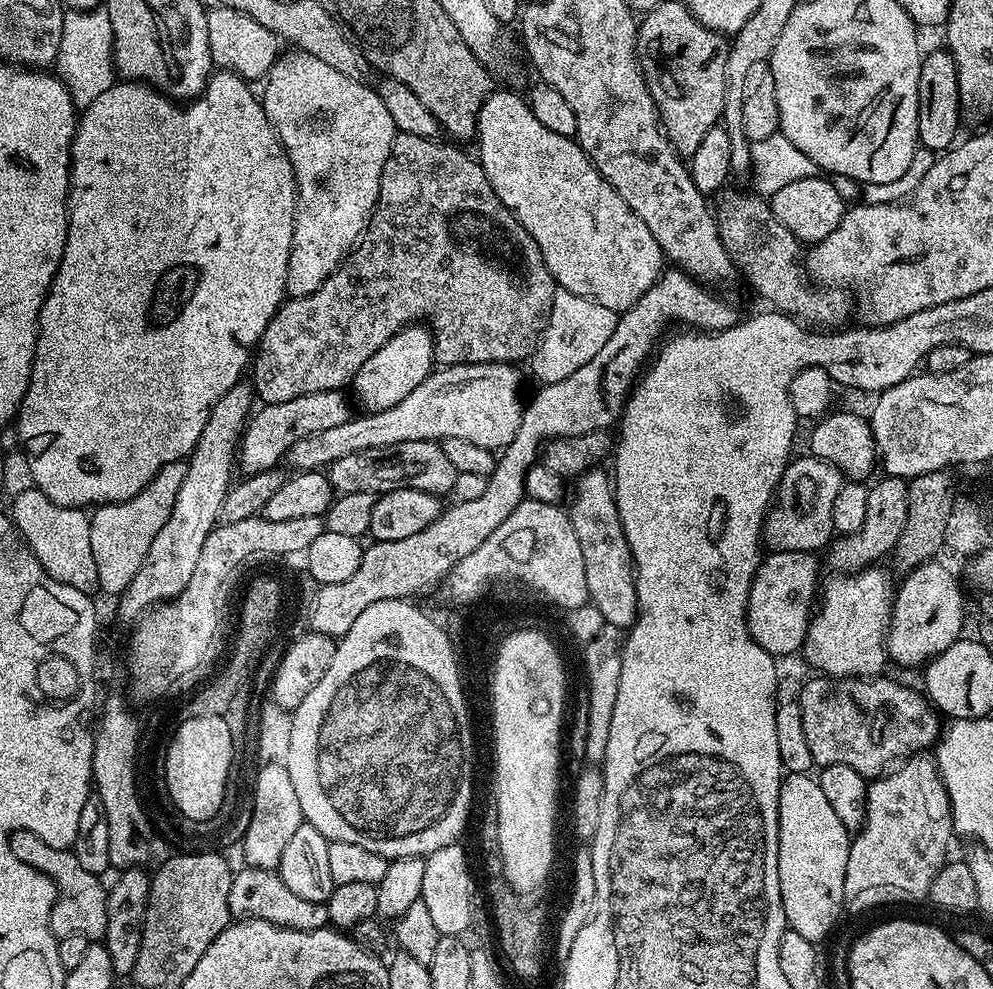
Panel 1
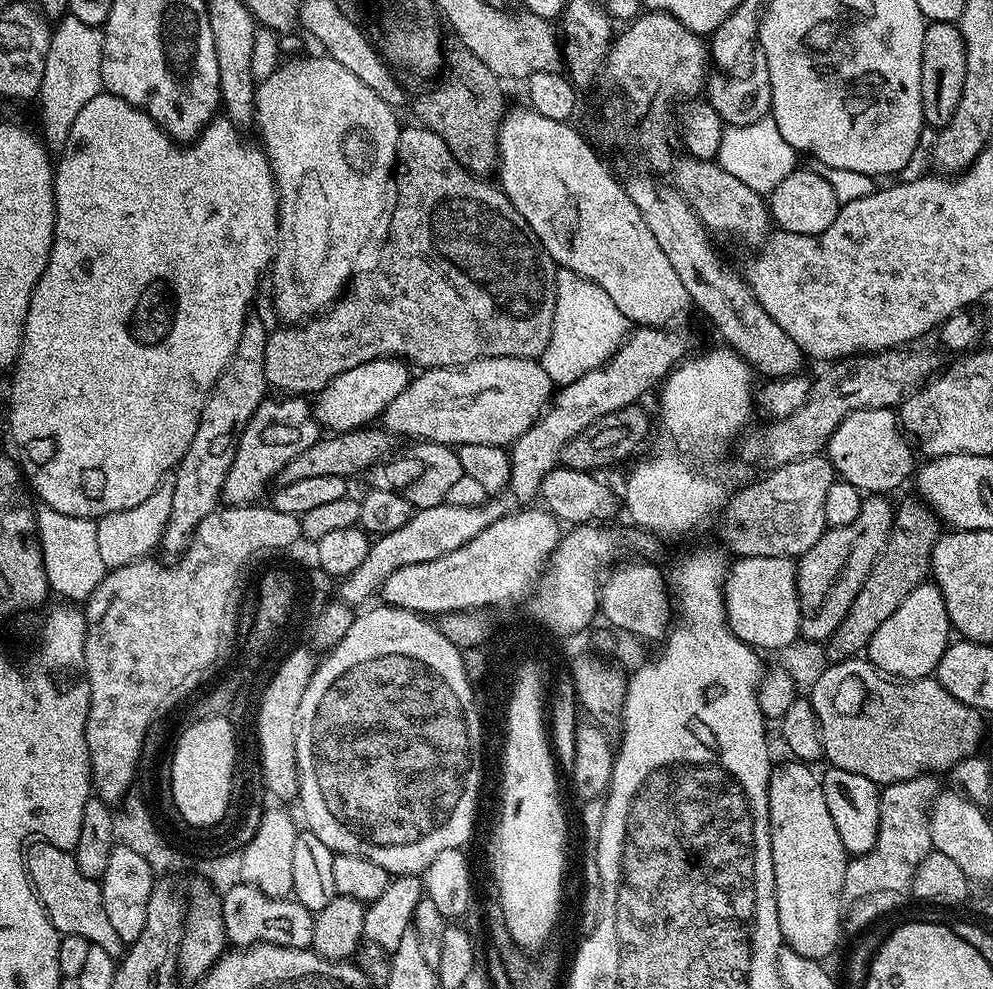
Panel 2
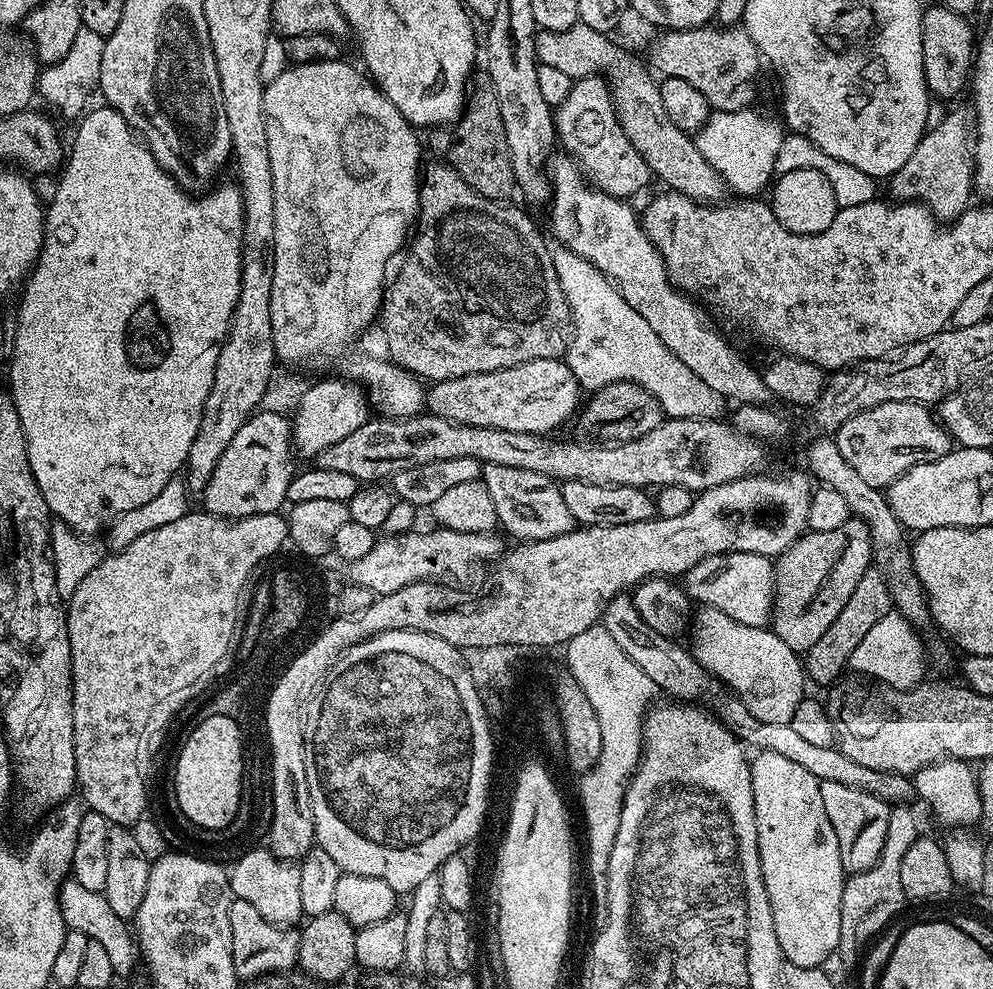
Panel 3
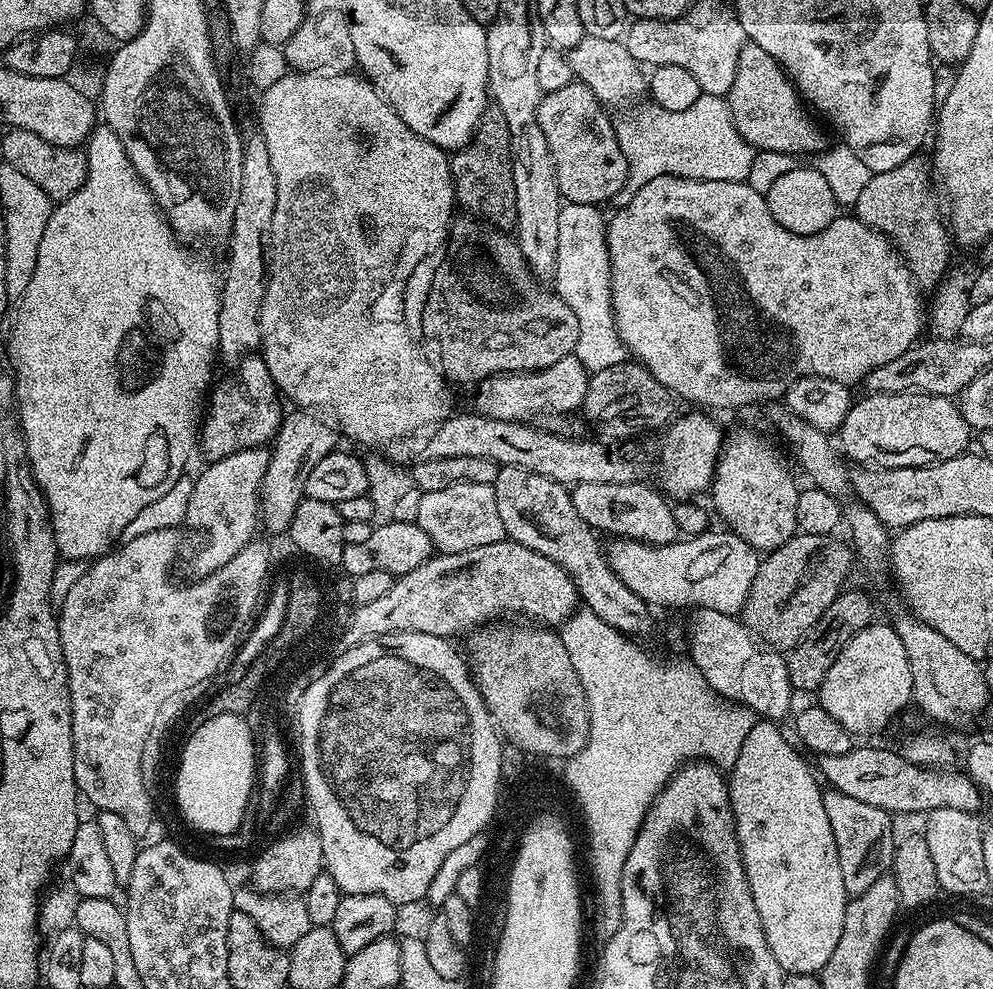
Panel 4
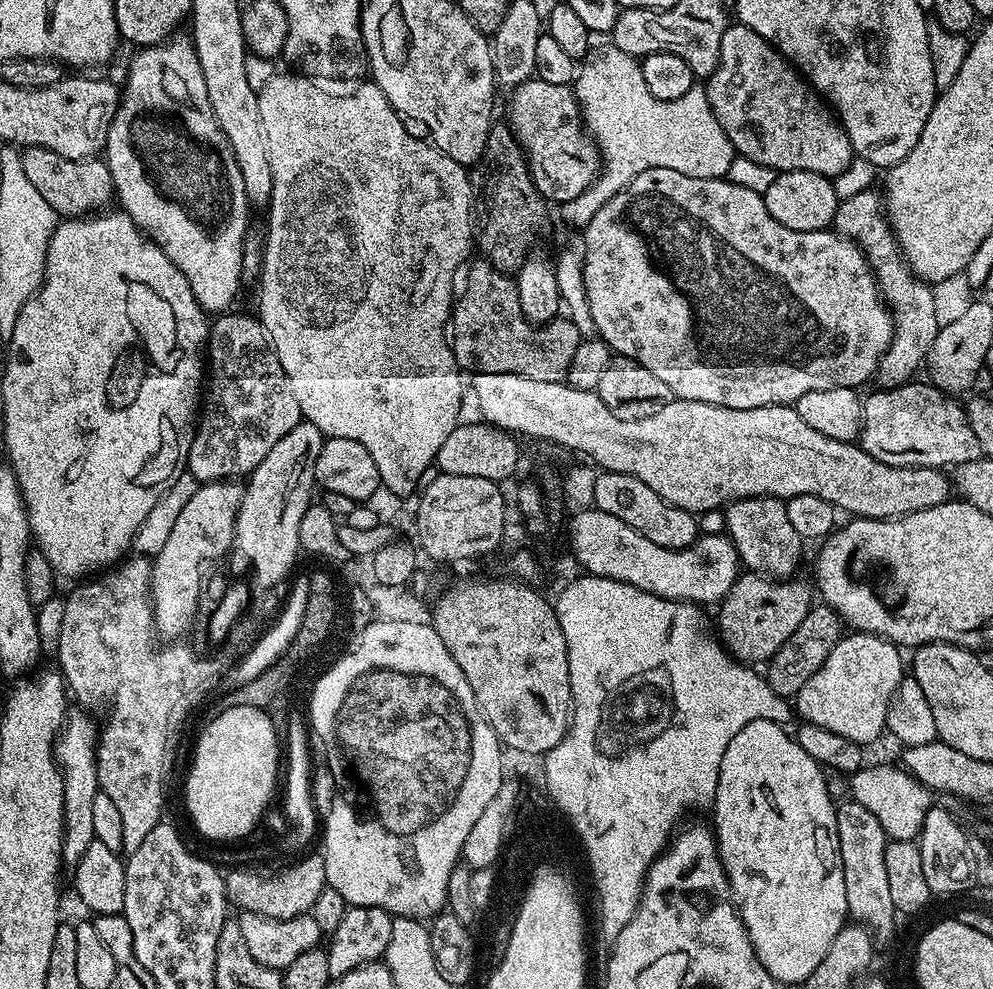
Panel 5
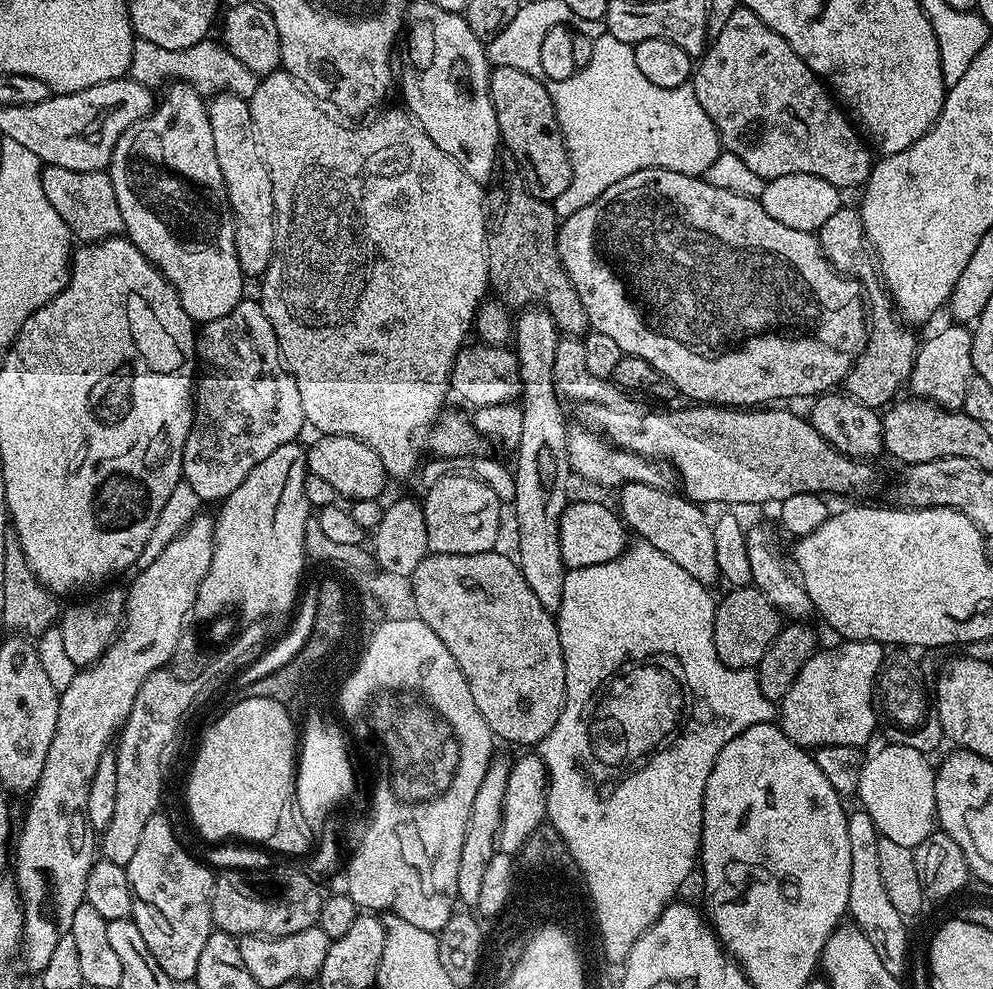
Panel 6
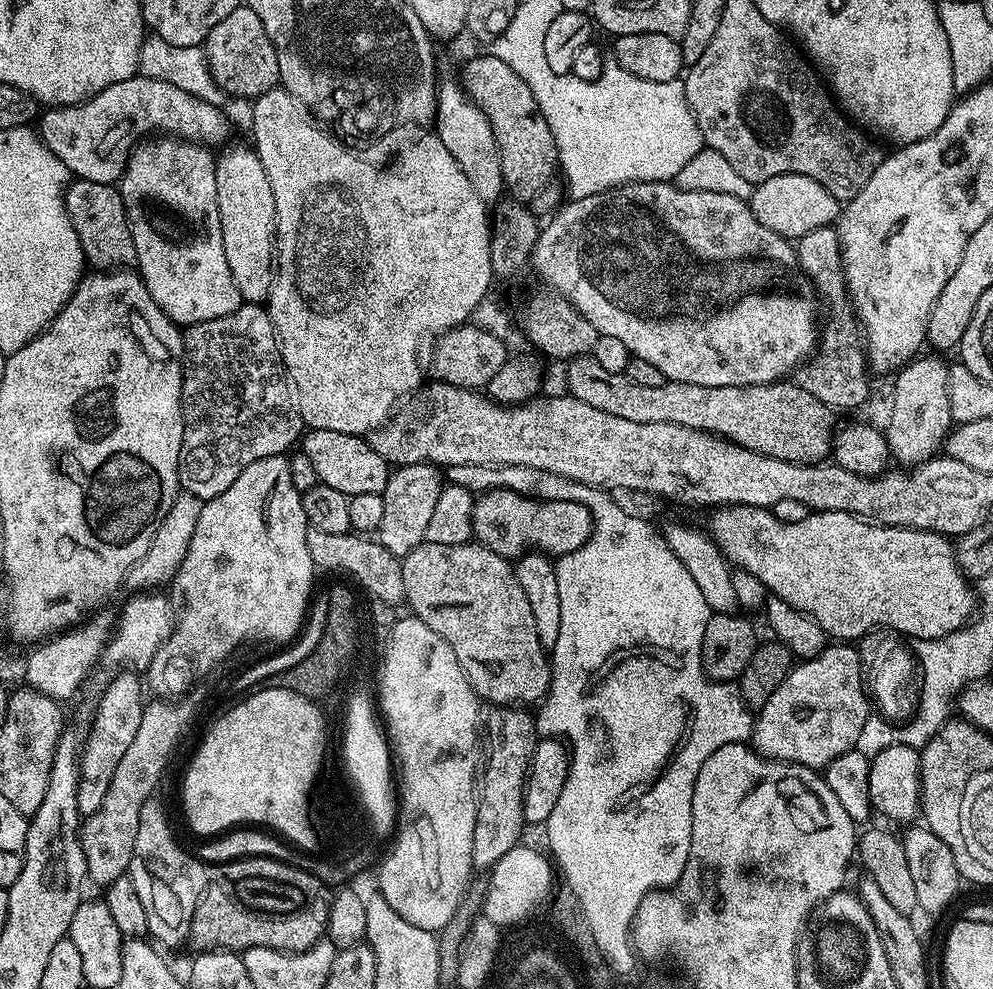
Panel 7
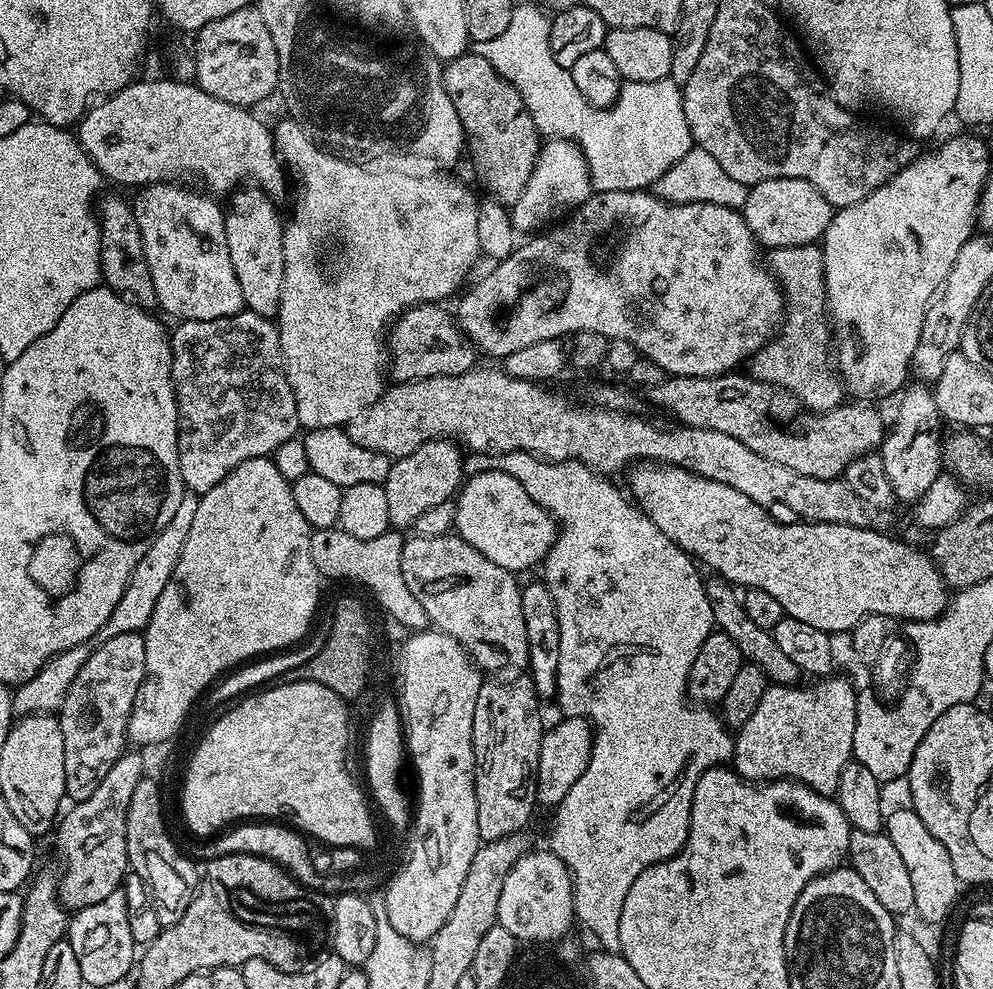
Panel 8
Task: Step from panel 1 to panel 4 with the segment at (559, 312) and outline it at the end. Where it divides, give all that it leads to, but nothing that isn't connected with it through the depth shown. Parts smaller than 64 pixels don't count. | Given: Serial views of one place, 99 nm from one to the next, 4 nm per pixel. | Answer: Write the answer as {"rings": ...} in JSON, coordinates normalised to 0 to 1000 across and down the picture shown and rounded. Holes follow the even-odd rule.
{"rings":[[[570,204],[565,207],[562,216],[561,261],[559,261],[559,277],[556,282],[560,297],[567,301],[582,323],[583,345],[580,347],[578,358],[594,376],[627,367],[632,360],[632,355],[625,346],[617,326],[616,274],[613,269],[611,228],[604,213],[605,211],[599,206]]]}

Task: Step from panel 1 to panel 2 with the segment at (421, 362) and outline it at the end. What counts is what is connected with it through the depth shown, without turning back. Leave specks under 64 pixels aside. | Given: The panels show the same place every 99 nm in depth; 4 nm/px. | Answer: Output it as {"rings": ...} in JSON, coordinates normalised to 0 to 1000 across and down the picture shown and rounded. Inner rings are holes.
{"rings":[[[388,362],[374,364],[365,370],[356,370],[356,374],[348,374],[340,378],[317,401],[316,416],[318,424],[327,434],[335,438],[354,437],[359,433],[366,433],[382,426],[389,411],[405,398],[413,383],[413,372],[406,363]]]}

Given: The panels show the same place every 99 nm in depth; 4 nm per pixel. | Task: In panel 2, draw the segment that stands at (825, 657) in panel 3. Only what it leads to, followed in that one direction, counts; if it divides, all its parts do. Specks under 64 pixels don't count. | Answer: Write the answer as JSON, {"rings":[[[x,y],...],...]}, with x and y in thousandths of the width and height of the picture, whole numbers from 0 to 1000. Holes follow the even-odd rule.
{"rings":[[[925,504],[903,509],[898,523],[898,535],[892,544],[892,552],[888,560],[876,572],[876,580],[872,580],[872,588],[868,588],[868,597],[860,605],[852,625],[840,637],[838,644],[832,648],[833,666],[841,669],[862,665],[873,656],[876,645],[904,613],[925,590],[936,585],[939,572],[939,557],[949,541],[948,527],[943,525],[939,515]]]}

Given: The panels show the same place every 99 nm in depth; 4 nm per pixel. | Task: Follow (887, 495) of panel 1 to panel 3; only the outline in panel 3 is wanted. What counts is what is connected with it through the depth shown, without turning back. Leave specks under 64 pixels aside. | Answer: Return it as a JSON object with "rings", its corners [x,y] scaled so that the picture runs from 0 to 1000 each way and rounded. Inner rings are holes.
{"rings":[[[855,524],[844,536],[811,537],[809,542],[780,563],[775,635],[797,657],[813,661],[816,653],[836,637],[840,625],[848,621],[848,613],[856,609],[860,593],[868,588],[868,580],[879,569],[876,536],[869,526]]]}

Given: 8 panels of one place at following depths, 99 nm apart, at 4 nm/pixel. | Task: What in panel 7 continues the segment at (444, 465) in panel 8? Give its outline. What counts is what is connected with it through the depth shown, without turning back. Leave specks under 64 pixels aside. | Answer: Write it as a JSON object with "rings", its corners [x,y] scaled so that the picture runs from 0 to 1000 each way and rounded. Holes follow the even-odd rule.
{"rings":[[[408,469],[392,480],[389,495],[385,498],[387,519],[381,545],[385,552],[389,552],[389,556],[393,556],[393,560],[405,564],[422,550],[428,549],[430,532],[449,490],[443,477],[444,474],[438,469]]]}

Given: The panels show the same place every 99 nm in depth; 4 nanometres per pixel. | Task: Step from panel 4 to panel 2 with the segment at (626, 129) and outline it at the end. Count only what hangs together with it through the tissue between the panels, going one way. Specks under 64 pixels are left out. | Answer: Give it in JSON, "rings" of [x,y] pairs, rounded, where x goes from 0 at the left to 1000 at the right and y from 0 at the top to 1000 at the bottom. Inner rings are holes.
{"rings":[[[775,117],[755,127],[730,128],[721,162],[727,172],[731,172],[731,176],[739,176],[743,184],[768,198],[776,197],[789,180],[794,179],[804,168],[804,156],[784,134],[782,124]]]}

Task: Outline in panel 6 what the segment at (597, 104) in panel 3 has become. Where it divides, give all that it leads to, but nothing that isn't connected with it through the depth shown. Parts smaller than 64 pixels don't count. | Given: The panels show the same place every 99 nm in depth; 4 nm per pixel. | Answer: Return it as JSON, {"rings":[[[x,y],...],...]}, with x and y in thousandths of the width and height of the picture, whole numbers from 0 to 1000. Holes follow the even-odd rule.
{"rings":[[[518,67],[496,68],[491,90],[502,119],[502,131],[507,149],[520,161],[519,169],[531,186],[534,196],[553,204],[562,200],[574,188],[576,169],[568,147],[568,137],[562,127],[558,103],[551,84],[543,77],[526,75]]]}

